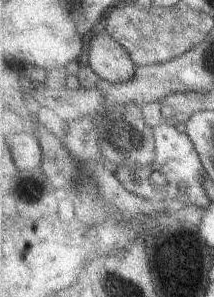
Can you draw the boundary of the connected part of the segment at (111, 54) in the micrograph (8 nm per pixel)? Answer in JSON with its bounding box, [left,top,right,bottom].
[89,33,139,83]

